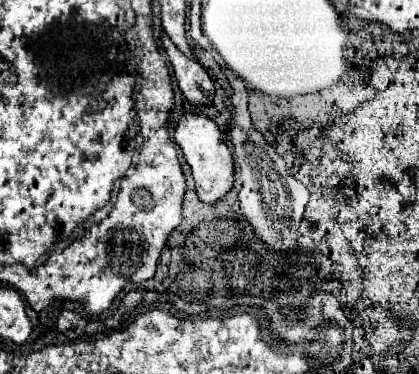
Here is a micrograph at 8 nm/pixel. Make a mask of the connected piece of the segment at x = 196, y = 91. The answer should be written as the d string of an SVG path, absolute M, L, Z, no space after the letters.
M161 33L159 39L161 39L163 49L169 57L169 63L173 67L173 75L177 79L181 93L195 105L211 103L215 87L213 87L213 81L207 75L207 71L199 65L199 61L187 57L183 51L179 51L175 47L175 43L171 43L167 33Z

